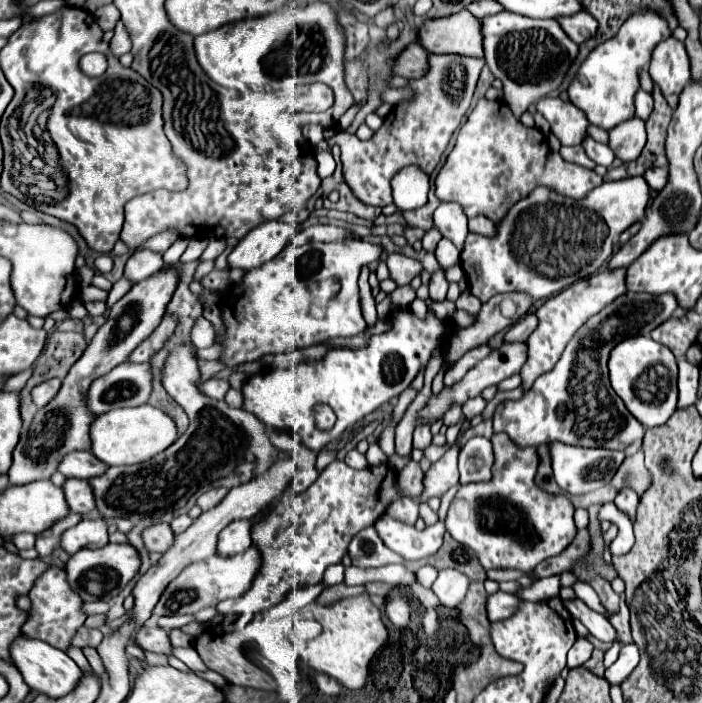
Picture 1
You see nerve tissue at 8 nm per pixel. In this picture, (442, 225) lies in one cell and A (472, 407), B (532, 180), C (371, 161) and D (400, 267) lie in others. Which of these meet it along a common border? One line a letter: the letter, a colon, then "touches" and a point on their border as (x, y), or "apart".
A: apart
B: touches (460, 207)
C: apart
D: apart

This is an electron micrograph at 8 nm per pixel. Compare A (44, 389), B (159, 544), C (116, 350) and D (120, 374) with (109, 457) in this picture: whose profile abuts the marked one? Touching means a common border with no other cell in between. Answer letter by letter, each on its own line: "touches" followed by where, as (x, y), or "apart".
A: apart
B: apart
C: touches (89, 432)
D: touches (121, 407)

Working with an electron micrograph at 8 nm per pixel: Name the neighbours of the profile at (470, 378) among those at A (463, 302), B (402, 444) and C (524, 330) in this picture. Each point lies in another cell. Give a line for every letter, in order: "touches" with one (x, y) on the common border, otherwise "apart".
A: apart
B: touches (419, 410)
C: touches (514, 342)

